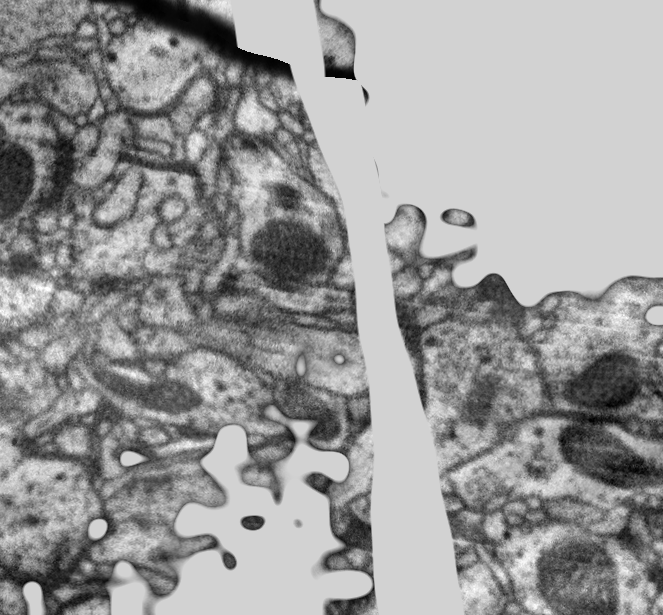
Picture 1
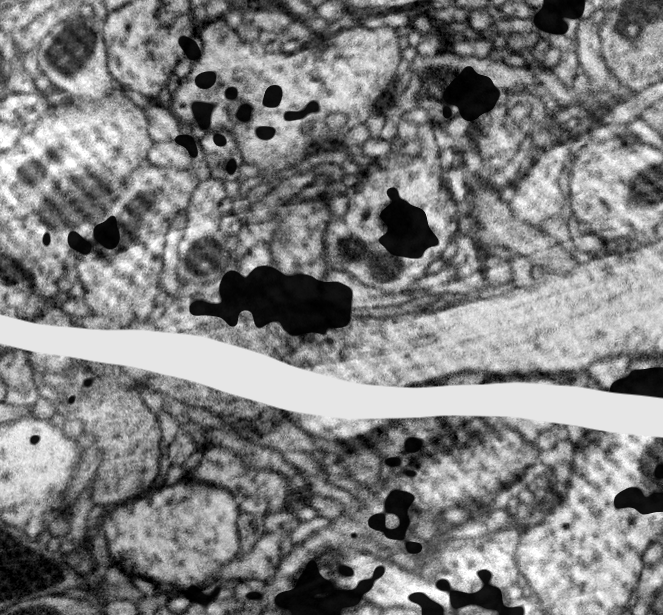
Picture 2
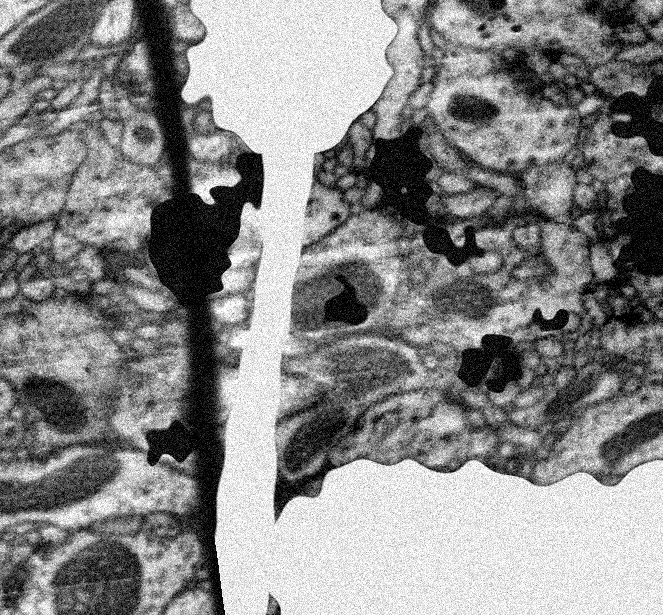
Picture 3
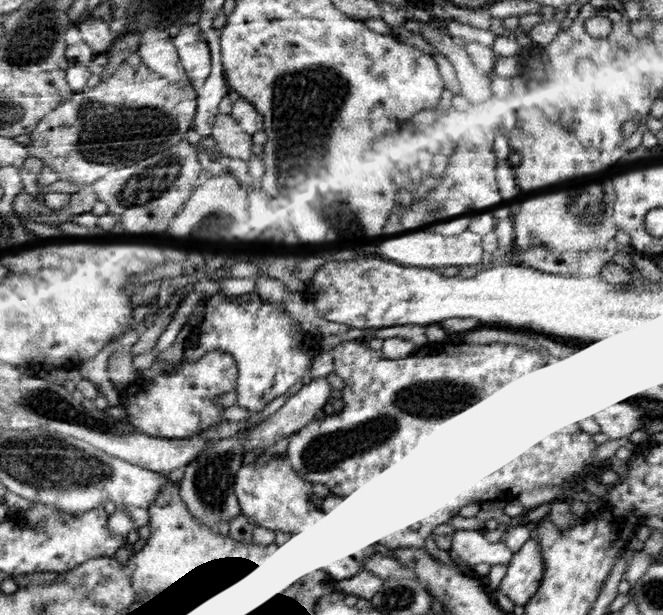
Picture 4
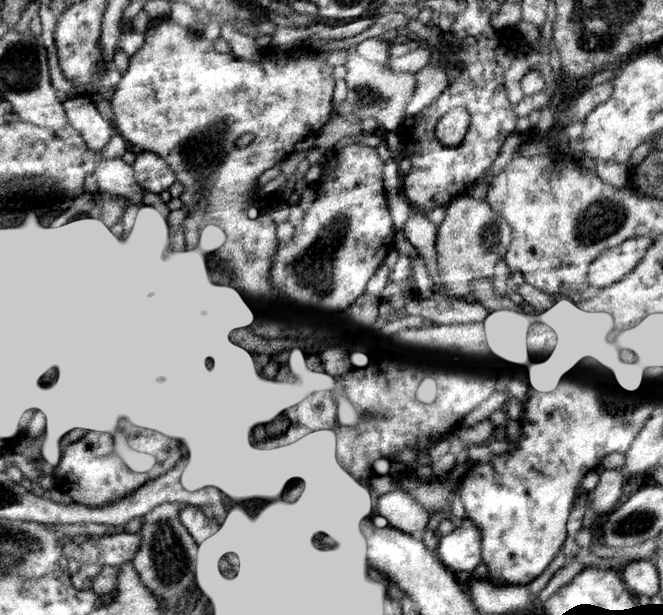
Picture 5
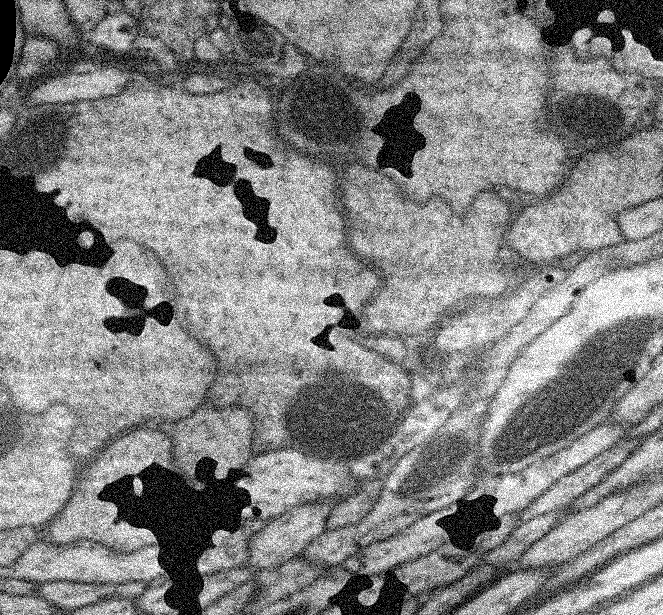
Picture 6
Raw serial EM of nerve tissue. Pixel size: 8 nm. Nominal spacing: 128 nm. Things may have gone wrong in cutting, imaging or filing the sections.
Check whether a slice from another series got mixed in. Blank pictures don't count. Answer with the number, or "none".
6

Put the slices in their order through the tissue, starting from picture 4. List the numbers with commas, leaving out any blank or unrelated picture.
4, 5, 2, 1, 3

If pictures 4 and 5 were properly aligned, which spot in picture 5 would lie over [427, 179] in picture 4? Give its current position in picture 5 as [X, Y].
[312, 212]

